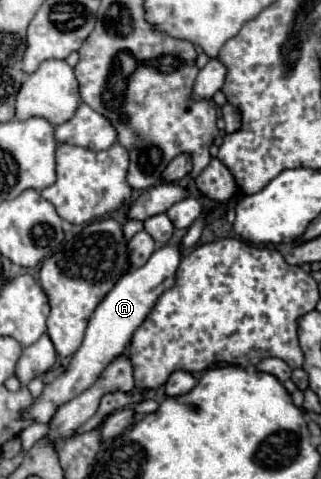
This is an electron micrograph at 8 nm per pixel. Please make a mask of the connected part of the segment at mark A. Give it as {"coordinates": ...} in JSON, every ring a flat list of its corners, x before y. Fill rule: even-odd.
{"coordinates":[[167,244,167,246,161,246,153,252,153,256,147,260,145,266,141,268,135,268,131,272,127,272,115,286,113,290,103,298,103,302,97,306,97,310,93,312,93,316,89,318,89,324,87,324,87,330,85,330,85,338,83,338,83,344,79,346,79,350,73,354,67,370,63,374,59,374,53,382,45,384,43,392,39,398,33,398,31,406,25,408,21,412,21,418,25,420,33,420,33,422,39,422,39,424,47,424,55,410,69,402,71,398,79,396,81,392,85,392,87,388,91,388,101,372,115,360,123,354,125,346,129,344,133,332,137,330,137,326,149,316,149,312,153,310,157,298,167,292,173,284,175,284,175,272,181,264,181,258,183,258,183,250,181,250,181,244]]}

